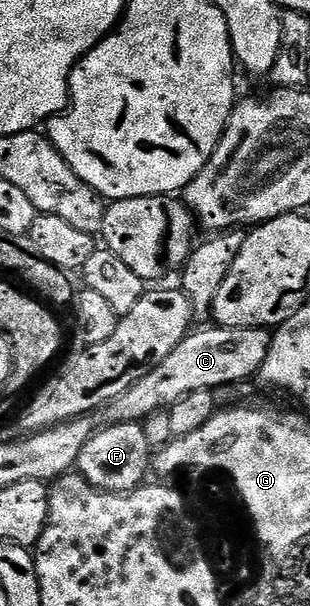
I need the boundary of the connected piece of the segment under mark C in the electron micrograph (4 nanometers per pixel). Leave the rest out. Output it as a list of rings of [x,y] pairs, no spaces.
[[[209,325],[205,331],[193,330],[142,381],[130,385],[122,397],[114,397],[102,408],[103,422],[138,423],[148,419],[156,411],[167,411],[182,397],[199,391],[215,392],[216,387],[228,387],[231,383],[240,383],[243,379],[255,376],[260,366],[266,361],[266,353],[270,349],[271,334],[263,327],[217,327]]]

